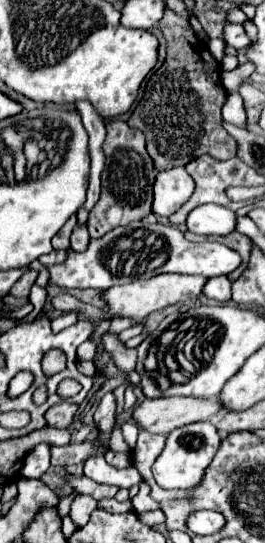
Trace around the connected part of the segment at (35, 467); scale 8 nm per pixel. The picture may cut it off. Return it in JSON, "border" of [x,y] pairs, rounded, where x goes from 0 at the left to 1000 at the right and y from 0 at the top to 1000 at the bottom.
{"border":[[[143,818],[121,840],[83,858],[91,880],[151,880],[189,862],[189,818]]]}

